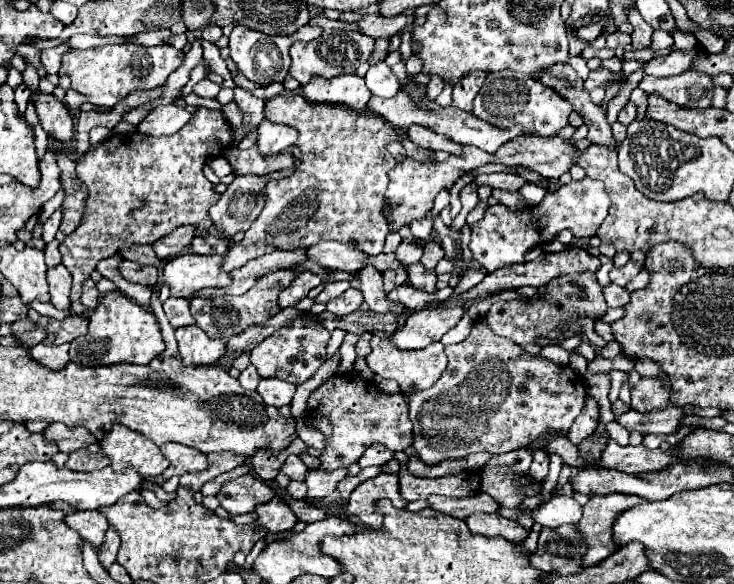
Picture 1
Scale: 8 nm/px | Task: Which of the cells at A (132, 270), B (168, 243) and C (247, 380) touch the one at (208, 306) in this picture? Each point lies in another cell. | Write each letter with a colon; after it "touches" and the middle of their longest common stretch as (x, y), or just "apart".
A: apart
B: apart
C: apart

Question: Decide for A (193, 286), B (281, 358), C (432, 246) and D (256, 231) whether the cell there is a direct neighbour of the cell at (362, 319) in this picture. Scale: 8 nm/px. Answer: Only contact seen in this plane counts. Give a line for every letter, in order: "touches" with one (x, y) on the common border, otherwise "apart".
A: apart
B: touches (324, 325)
C: apart
D: apart

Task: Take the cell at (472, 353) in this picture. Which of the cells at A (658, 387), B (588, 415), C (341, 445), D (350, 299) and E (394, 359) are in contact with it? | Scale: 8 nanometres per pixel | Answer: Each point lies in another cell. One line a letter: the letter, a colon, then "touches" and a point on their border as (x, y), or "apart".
A: apart
B: touches (578, 414)
C: touches (411, 424)
D: apart
E: touches (439, 377)

